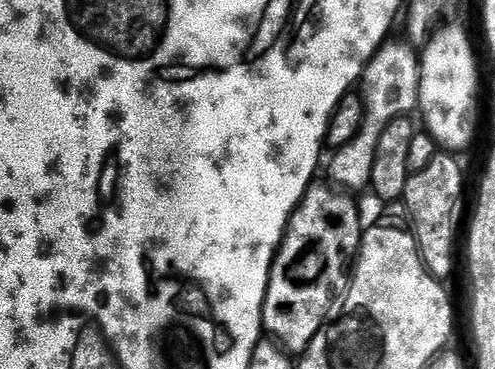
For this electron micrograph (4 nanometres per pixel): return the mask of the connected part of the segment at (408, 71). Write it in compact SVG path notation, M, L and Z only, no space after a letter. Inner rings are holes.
M384 42L364 70L362 94L367 111L358 137L350 145L335 148L331 152L332 160L326 163L326 171L328 167L328 175L333 179L329 180L348 193L357 193L363 187L365 190L371 184L374 156L378 154L378 141L386 133L386 127L395 119L411 116L411 111L415 112L420 105L420 55L412 52L407 42L392 42Z

